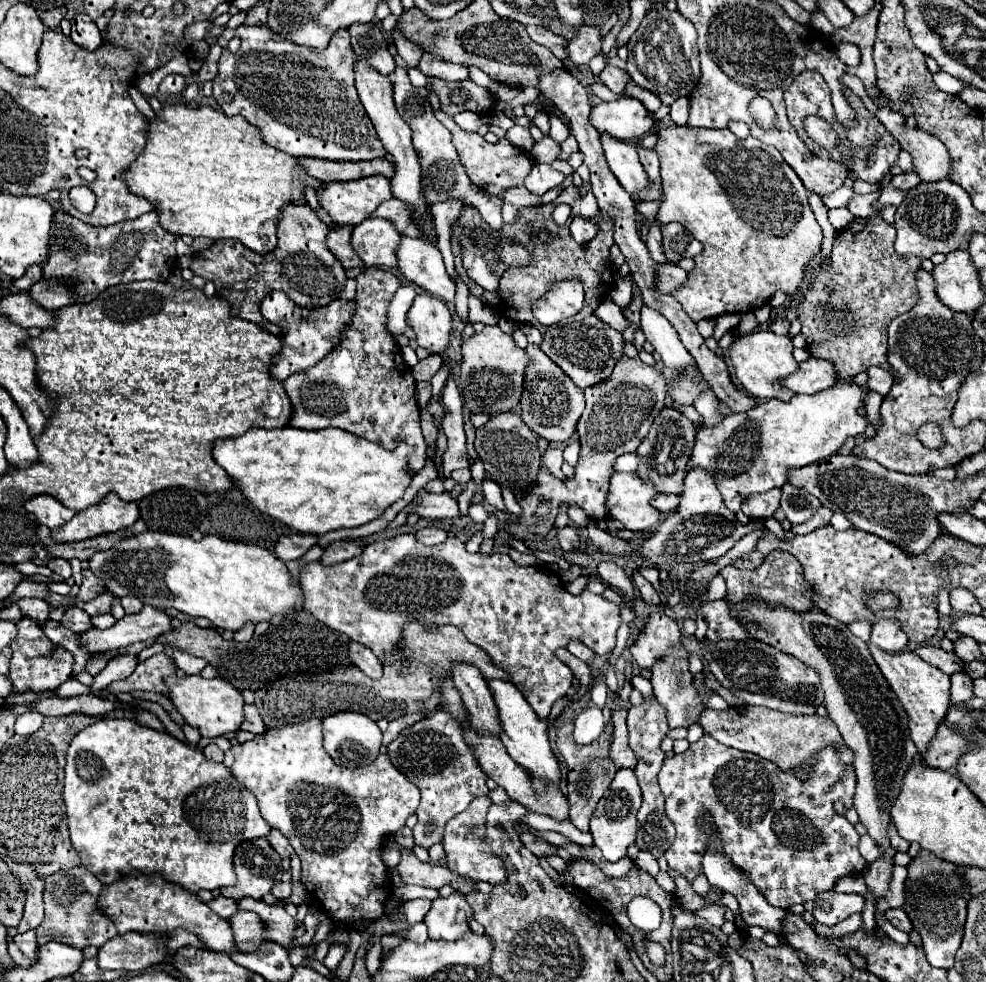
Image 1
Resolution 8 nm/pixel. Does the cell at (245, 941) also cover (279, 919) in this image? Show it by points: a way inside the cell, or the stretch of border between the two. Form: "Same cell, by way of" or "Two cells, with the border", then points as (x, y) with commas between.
Two cells, with the border (240, 910), (251, 911), (259, 915), (259, 918), (262, 919), (263, 924), (266, 926), (267, 929), (265, 934), (267, 941)

